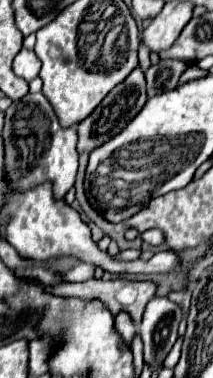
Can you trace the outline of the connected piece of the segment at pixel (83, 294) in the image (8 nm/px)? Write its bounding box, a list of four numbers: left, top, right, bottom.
[44,279,156,325]

